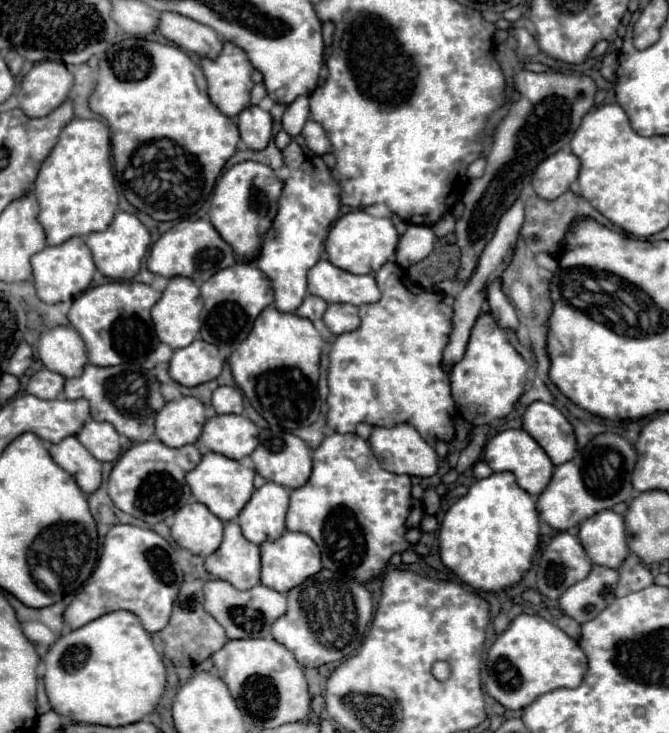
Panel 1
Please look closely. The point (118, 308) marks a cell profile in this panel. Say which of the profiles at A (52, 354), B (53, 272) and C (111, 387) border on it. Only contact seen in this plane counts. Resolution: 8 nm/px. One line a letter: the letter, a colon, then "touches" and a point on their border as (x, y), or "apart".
A: touches (82, 341)
B: touches (81, 293)
C: touches (114, 365)

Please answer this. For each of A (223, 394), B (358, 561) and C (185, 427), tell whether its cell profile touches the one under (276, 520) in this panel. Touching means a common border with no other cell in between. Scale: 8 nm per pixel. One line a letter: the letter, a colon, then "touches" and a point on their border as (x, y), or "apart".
A: apart
B: touches (287, 509)
C: apart

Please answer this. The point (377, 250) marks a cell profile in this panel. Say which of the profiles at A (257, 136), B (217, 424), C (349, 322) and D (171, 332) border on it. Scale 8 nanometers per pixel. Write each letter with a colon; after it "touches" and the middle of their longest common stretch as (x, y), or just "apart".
A: apart
B: apart
C: apart
D: apart

